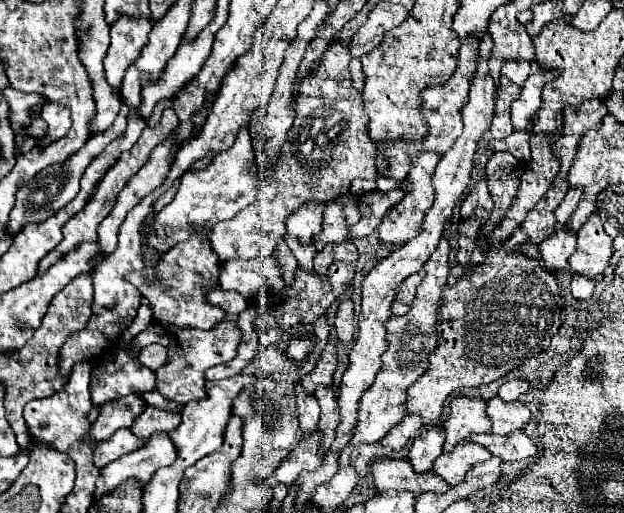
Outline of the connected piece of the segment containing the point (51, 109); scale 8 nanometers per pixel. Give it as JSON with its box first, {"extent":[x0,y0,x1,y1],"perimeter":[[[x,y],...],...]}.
{"extent":[39,103,71,145],"perimeter":[[[47,103],[43,107],[43,119],[47,121],[49,131],[47,131],[47,137],[39,141],[39,145],[49,145],[51,141],[57,141],[61,135],[67,135],[71,127],[71,111],[57,103]]]}

